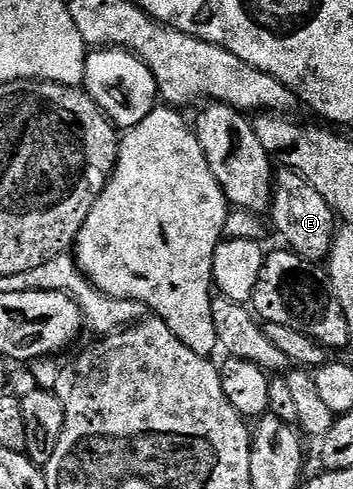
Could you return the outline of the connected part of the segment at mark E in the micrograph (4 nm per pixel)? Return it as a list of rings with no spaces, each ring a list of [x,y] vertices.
[[[283,168],[278,171],[277,185],[273,195],[273,215],[279,222],[283,222],[283,234],[287,237],[286,245],[302,258],[312,260],[326,259],[331,253],[331,246],[335,243],[337,233],[337,215],[327,203],[325,196],[313,188],[297,171]]]

